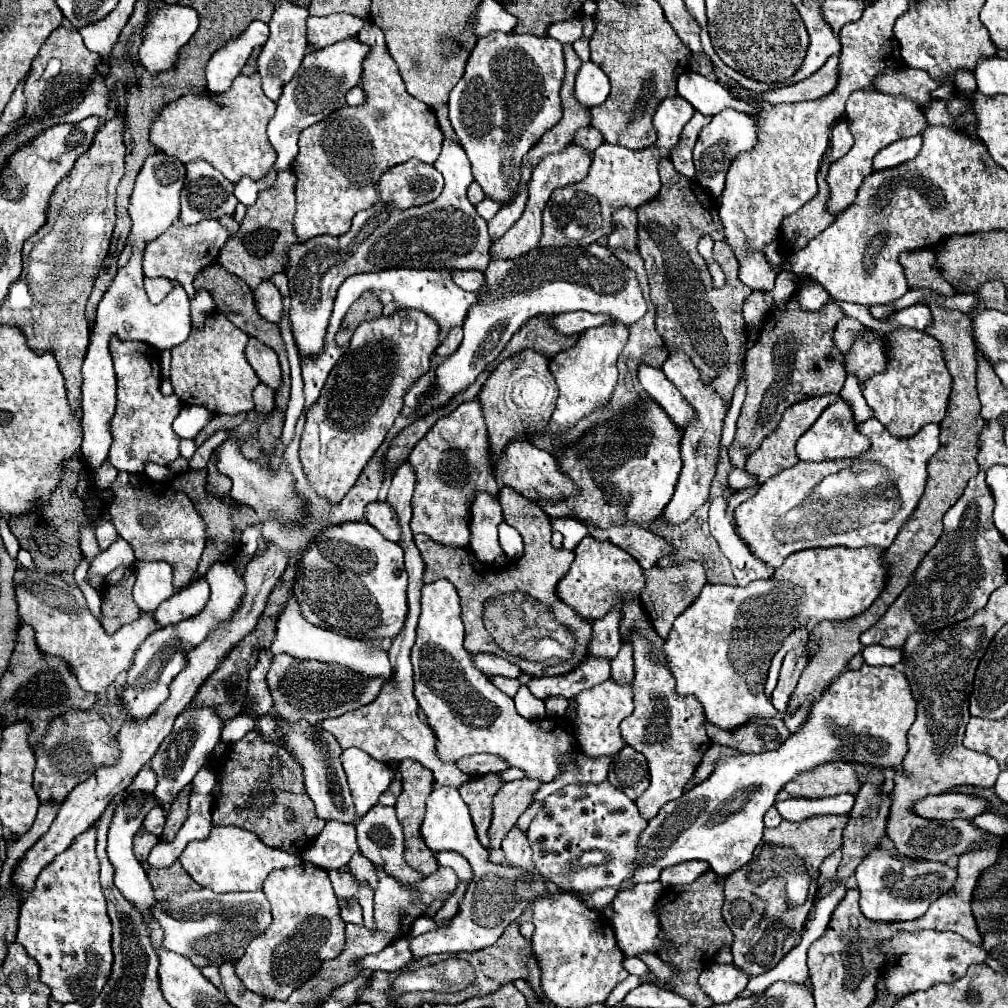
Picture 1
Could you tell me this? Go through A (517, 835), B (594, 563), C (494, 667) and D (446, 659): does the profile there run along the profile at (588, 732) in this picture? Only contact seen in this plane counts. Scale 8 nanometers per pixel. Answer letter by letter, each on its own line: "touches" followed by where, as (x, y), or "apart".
A: apart
B: touches (627, 716)
C: apart
D: touches (575, 739)

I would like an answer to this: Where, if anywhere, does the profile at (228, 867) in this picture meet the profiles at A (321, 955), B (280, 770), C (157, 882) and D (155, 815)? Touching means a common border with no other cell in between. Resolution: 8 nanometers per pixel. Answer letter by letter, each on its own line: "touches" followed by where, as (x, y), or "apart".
A: touches (277, 869)
B: touches (257, 838)
C: touches (187, 873)
D: apart

